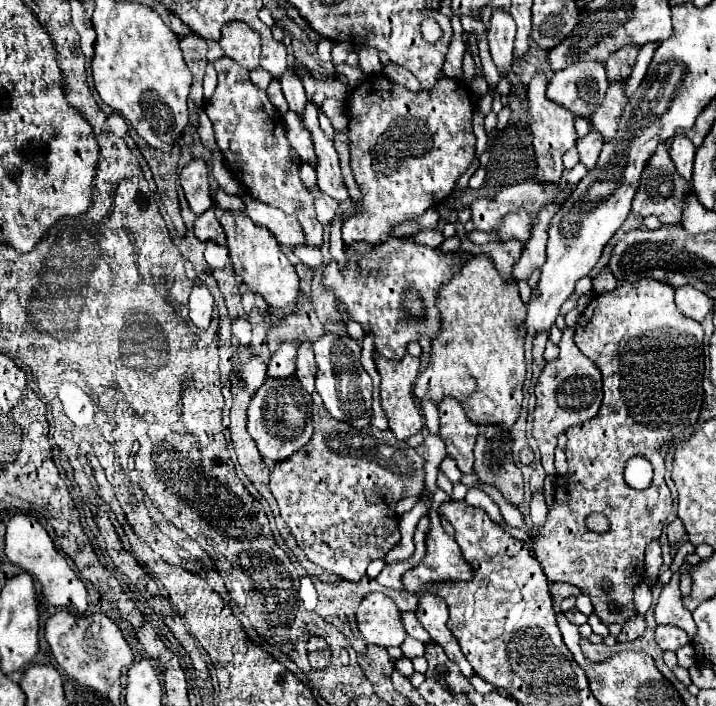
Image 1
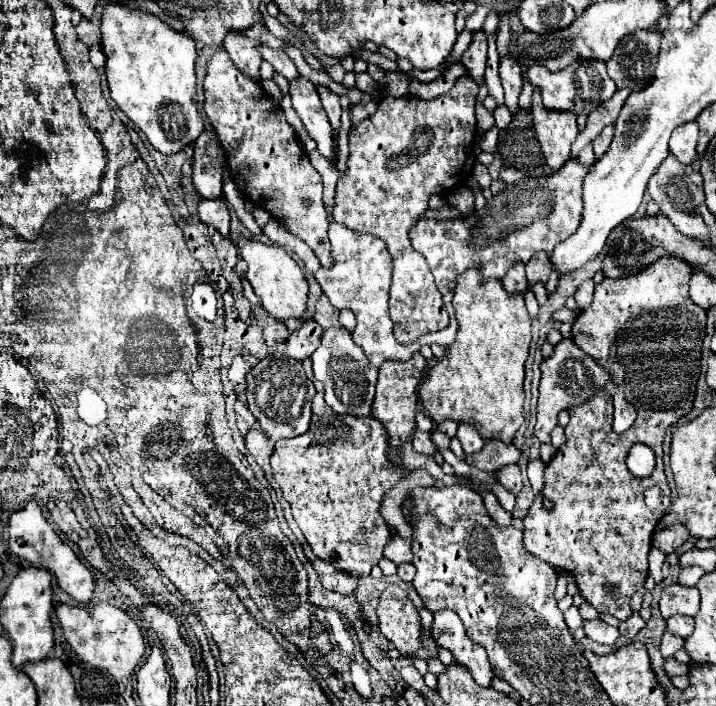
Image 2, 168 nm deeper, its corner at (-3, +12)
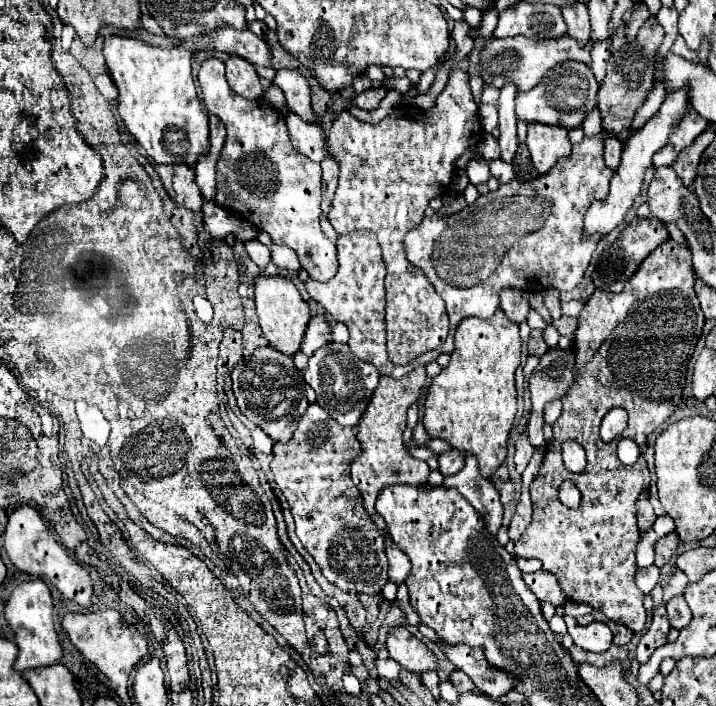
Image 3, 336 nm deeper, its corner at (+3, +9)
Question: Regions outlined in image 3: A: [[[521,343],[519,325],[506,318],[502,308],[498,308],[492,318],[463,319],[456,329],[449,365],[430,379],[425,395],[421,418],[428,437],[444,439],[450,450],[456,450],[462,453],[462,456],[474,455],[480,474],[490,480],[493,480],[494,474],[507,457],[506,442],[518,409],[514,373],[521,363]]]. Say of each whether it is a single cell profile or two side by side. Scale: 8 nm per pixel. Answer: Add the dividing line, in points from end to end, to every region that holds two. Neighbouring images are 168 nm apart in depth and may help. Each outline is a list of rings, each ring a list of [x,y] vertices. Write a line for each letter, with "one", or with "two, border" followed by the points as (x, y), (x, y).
A: one

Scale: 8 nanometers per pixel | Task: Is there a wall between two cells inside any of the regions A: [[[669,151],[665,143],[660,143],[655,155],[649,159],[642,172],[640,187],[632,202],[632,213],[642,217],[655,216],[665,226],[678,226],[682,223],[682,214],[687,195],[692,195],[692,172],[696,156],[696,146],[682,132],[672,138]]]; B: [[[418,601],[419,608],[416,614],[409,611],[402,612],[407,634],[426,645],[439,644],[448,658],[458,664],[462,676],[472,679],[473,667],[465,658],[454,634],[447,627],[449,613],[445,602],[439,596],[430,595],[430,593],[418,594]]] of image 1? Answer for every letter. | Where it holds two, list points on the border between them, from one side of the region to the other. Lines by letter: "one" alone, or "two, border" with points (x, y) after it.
A: two, border (668, 151), (668, 156), (674, 167), (686, 179), (691, 181)
B: two, border (416, 614), (416, 618), (429, 634), (432, 642)

